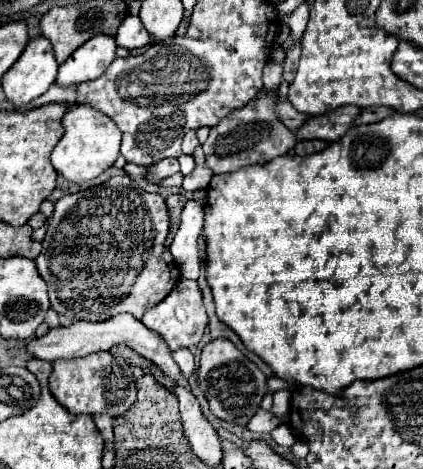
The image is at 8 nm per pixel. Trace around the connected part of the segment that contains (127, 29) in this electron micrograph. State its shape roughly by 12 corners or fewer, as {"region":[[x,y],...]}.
{"region":[[127,16],[115,34],[117,46],[127,50],[151,42],[139,16]]}

